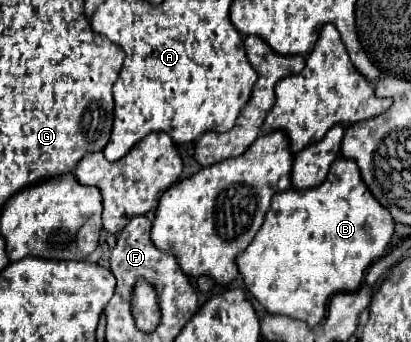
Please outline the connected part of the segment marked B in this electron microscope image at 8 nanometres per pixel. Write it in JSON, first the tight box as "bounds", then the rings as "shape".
{"bounds":[236,158,394,326],"shape":[[[338,158],[324,184],[308,190],[290,188],[272,198],[272,210],[266,212],[260,232],[252,244],[236,256],[236,266],[244,278],[246,290],[270,312],[284,314],[306,322],[308,326],[320,324],[326,314],[328,300],[338,292],[354,292],[364,280],[366,268],[382,258],[390,246],[394,234],[394,220],[380,202],[372,198],[360,178],[360,170],[354,160]]]}

